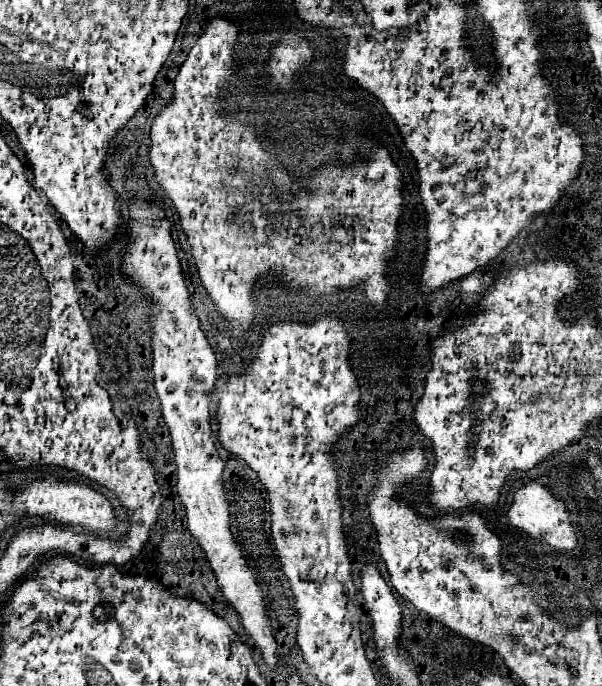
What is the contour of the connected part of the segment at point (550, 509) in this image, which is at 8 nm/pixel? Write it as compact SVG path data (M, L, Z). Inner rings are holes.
M530 482L528 486L524 486L516 492L514 504L508 512L508 524L512 528L518 528L518 530L530 534L536 540L542 540L542 542L554 546L554 548L568 550L568 548L576 546L576 532L570 524L568 510L564 508L564 504L560 500L554 498L554 494L548 488L544 488L538 482Z

